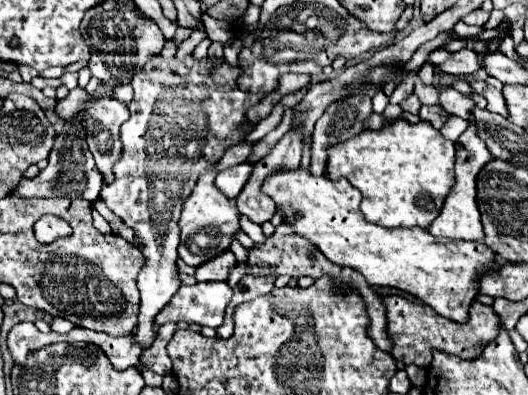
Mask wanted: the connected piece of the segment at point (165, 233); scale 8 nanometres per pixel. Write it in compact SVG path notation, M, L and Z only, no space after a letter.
M151 55L141 73L131 81L135 97L129 103L129 121L121 125L123 151L115 163L115 179L111 183L103 181L99 197L135 231L137 241L143 245L145 267L137 279L141 309L135 331L137 341L143 347L151 345L157 335L153 327L155 315L179 289L175 259L179 247L177 223L183 203L191 195L199 173L213 169L229 147L243 141L245 113L263 99L259 93L239 89L239 73L239 65L231 67L225 59L215 67L209 57L195 59L193 55L187 55L177 59L173 55L165 59L163 55Z

